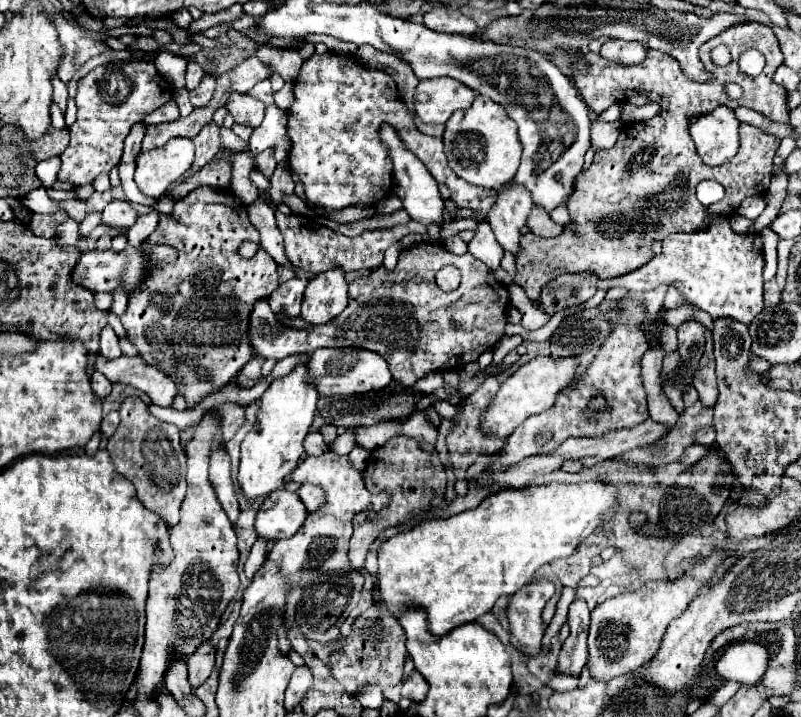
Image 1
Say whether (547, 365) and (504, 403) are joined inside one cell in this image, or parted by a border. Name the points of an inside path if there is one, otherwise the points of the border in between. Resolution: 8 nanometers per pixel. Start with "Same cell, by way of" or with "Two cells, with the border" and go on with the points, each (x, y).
Same cell, by way of (535, 385)

